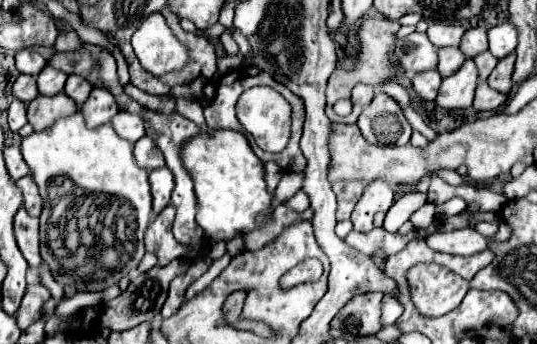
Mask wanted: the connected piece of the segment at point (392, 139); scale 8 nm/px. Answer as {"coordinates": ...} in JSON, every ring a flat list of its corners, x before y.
{"coordinates":[[376,93,372,103,364,107,356,123,368,143,374,145,406,145,412,127,400,105,386,93]]}

